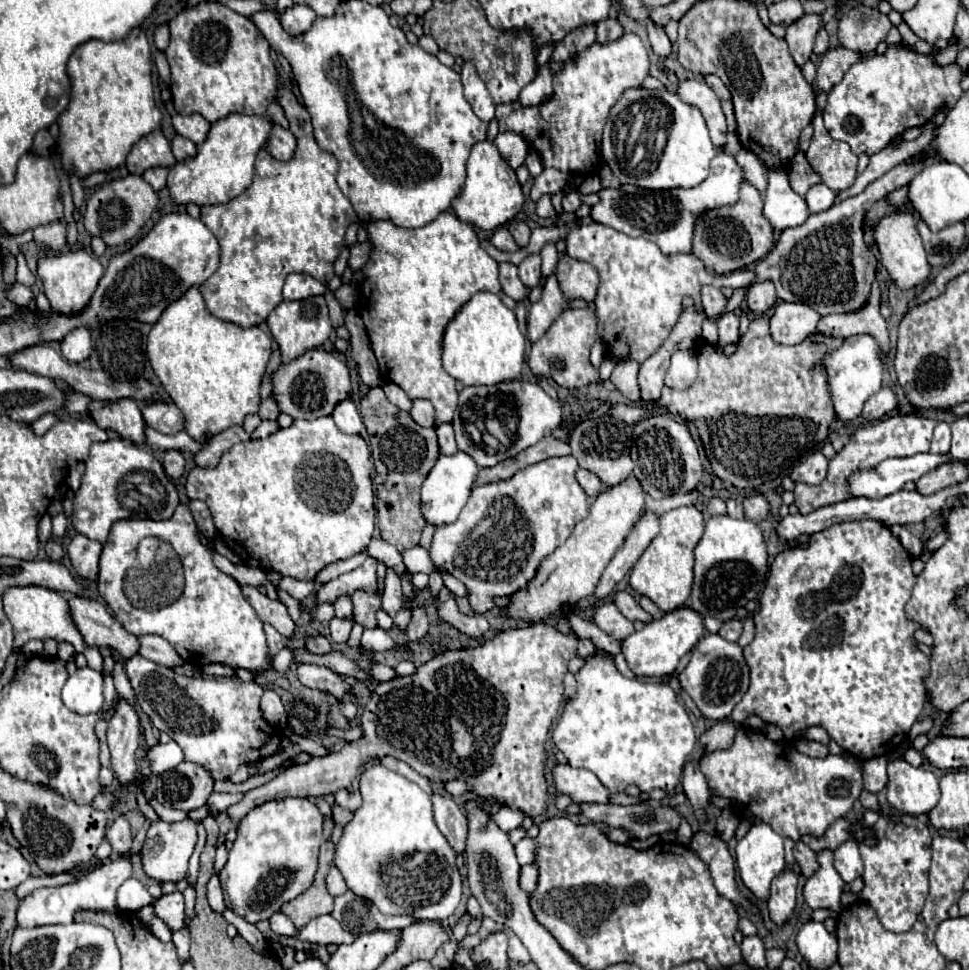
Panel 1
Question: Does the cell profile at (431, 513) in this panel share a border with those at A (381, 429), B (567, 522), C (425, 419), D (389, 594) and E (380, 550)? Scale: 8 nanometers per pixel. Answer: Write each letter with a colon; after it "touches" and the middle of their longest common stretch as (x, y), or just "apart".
A: touches (420, 489)
B: touches (460, 511)
C: apart
D: apart
E: apart

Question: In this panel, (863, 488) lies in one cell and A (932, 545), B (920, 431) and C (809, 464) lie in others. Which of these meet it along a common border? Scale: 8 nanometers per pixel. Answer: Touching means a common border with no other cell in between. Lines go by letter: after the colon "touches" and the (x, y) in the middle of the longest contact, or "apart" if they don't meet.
A: apart
B: touches (876, 466)
C: apart

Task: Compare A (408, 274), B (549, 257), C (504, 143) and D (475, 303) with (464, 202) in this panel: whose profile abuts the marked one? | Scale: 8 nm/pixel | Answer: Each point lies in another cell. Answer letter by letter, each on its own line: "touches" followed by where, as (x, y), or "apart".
A: touches (459, 218)
B: apart
C: touches (503, 158)
D: apart

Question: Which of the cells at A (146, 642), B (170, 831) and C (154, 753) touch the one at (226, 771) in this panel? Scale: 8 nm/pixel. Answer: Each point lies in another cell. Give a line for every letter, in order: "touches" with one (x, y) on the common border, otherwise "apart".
A: touches (152, 661)
B: apart
C: touches (180, 748)

